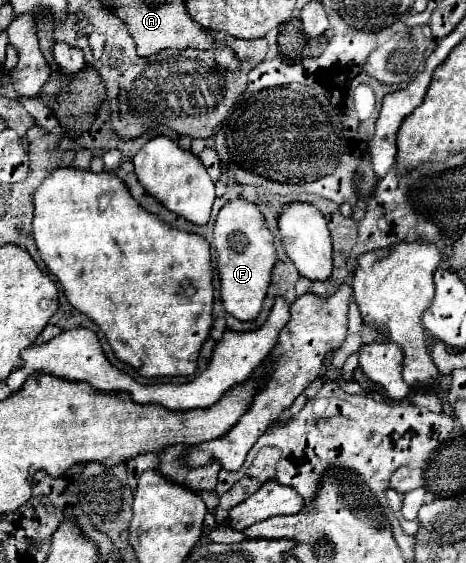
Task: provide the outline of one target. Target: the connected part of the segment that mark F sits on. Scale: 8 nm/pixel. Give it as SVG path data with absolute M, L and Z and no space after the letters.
M246 200L226 202L214 224L214 248L218 252L216 262L222 280L220 294L226 312L244 322L254 320L262 310L272 280L272 268L276 264L274 236L270 234L260 208Z

